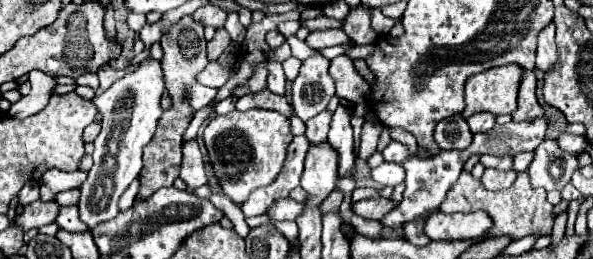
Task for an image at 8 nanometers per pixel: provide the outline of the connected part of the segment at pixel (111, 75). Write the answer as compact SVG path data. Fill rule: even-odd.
M102 65L100 69L98 69L98 79L100 79L100 87L98 87L98 91L96 93L102 93L102 91L106 91L118 77L122 77L126 73L126 69L122 69L122 71L116 71L116 69L112 69L110 65Z

